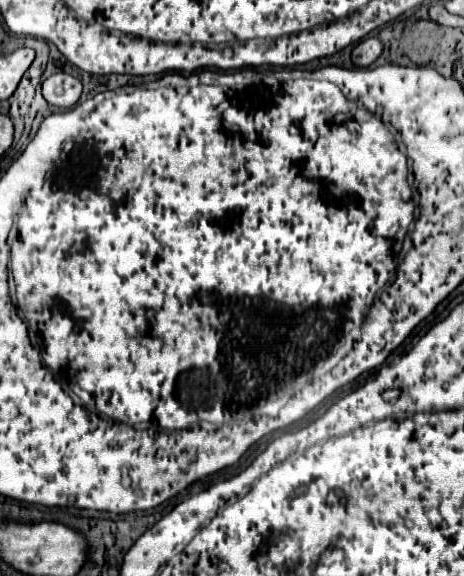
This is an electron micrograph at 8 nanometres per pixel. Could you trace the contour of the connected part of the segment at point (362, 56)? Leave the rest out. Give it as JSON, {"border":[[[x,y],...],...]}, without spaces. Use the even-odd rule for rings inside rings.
{"border":[[[368,38],[368,40],[362,40],[352,50],[350,58],[354,66],[370,66],[380,54],[382,54],[382,42],[378,38]]]}

